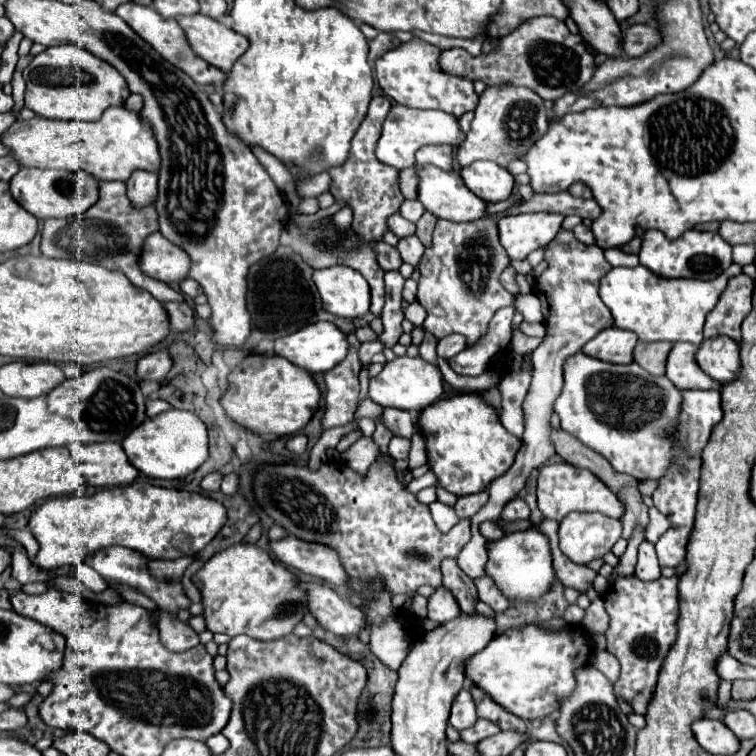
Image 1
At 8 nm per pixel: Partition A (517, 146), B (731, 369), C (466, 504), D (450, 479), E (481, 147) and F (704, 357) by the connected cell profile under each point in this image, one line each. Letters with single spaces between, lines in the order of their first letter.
A E
B F
C
D

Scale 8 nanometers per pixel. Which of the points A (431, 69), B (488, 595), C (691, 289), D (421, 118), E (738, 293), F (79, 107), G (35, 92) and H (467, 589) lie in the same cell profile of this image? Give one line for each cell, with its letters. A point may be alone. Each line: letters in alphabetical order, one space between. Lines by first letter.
A
B
C
D
E
F G
H

